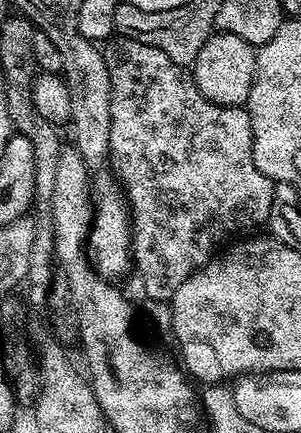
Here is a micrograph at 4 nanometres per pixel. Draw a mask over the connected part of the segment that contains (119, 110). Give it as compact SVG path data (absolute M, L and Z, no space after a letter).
M116 38L107 45L104 52L105 64L109 70L109 84L110 84L110 142L109 150L110 155L110 168L114 173L116 180L118 181L123 195L126 197L126 204L130 209L131 215L131 257L134 259L134 268L140 271L140 280L144 283L145 297L149 301L171 301L172 295L178 290L178 286L182 286L182 282L186 282L186 278L190 278L190 274L194 274L203 264L207 264L209 260L213 259L214 253L221 247L220 239L223 236L235 237L237 234L247 233L249 230L256 230L261 226L267 225L268 215L270 214L270 206L272 205L272 189L274 182L269 176L264 176L262 170L258 170L258 166L254 166L254 154L252 153L252 127L250 126L250 118L248 117L248 109L244 106L237 106L234 108L227 108L224 104L215 104L206 99L203 94L198 90L196 81L192 79L192 73L183 64L175 64L170 62L170 58L166 58L166 54L162 54L162 50L158 50L154 46L146 46L146 42L138 42L137 40L125 40L123 38Z

